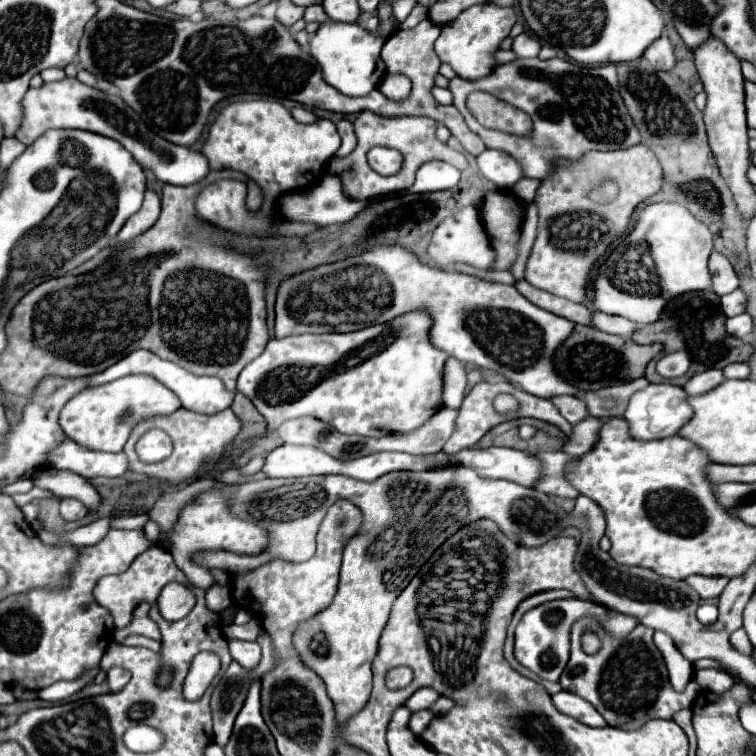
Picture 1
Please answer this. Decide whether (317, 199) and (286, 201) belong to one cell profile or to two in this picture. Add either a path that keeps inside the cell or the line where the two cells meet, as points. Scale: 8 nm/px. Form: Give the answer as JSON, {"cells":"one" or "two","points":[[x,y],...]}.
{"cells":"one","points":[[301,202]]}

